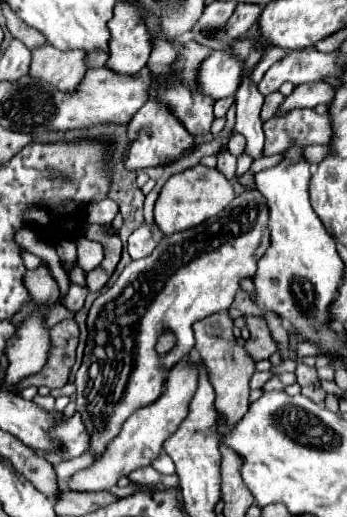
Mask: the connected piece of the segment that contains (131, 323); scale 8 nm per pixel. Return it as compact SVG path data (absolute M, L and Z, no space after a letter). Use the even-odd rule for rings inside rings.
M256 189L244 191L222 213L210 217L202 225L162 237L152 255L140 261L132 261L120 273L116 283L106 293L100 293L96 297L88 311L88 341L82 365L74 381L76 411L82 415L82 423L90 433L88 451L94 455L94 459L102 457L110 441L120 433L122 423L130 417L130 413L154 403L162 395L166 373L194 347L192 323L212 313L220 313L222 309L228 309L232 305L236 291L240 289L240 281L246 277L254 277L256 263L270 245L268 239L270 231L266 199ZM164 331L170 331L176 337L176 345L166 355L160 355L156 351L156 341Z

